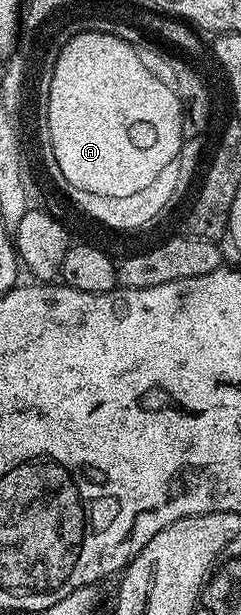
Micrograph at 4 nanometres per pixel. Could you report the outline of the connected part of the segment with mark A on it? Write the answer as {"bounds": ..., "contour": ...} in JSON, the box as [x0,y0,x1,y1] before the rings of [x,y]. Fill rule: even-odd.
{"bounds":[44,33,184,196],"contour":[[[82,33],[68,40],[56,59],[50,89],[44,97],[44,127],[51,132],[52,151],[71,190],[116,196],[120,192],[148,187],[150,177],[159,174],[171,161],[178,160],[184,142],[178,95],[142,62],[137,51],[133,44],[116,35]]]}

